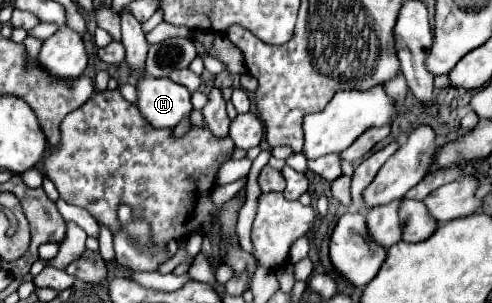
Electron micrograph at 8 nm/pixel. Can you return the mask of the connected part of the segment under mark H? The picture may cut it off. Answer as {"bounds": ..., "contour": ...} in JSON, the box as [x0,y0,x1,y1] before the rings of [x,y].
{"bounds":[137,76,193,128],"contour":[[[143,76],[137,82],[137,108],[141,112],[141,116],[155,128],[175,128],[183,116],[191,114],[193,106],[191,106],[191,92],[173,82],[171,78],[151,78],[151,76]]]}

